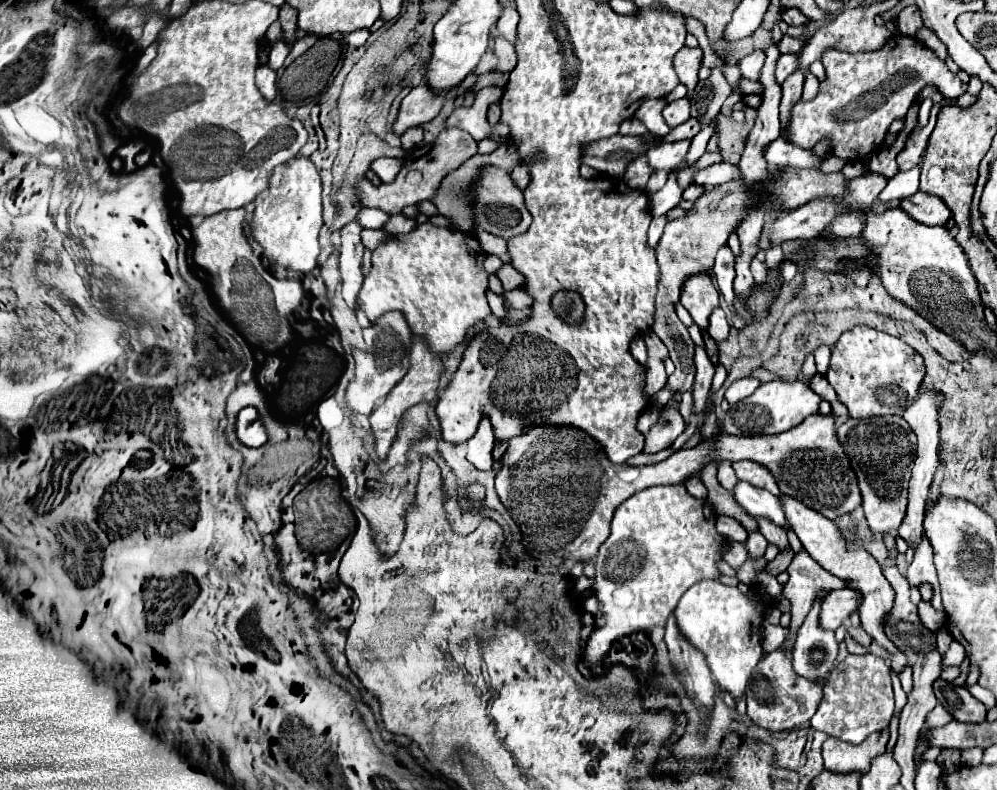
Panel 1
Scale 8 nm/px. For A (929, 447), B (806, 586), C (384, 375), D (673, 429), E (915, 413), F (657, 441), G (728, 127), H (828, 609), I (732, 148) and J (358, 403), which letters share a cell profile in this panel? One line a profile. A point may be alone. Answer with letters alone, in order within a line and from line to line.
A E
B
C J
D F
G I
H

